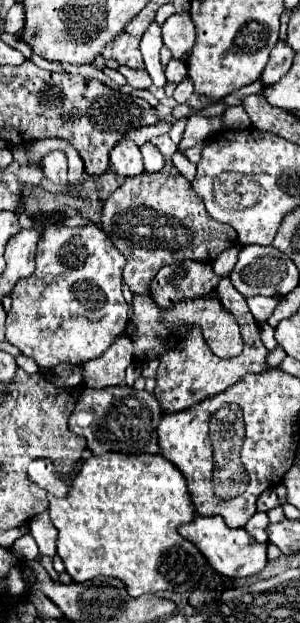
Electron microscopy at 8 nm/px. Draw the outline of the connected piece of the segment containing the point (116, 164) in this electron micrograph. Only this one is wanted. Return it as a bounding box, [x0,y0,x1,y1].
[109,138,143,176]

